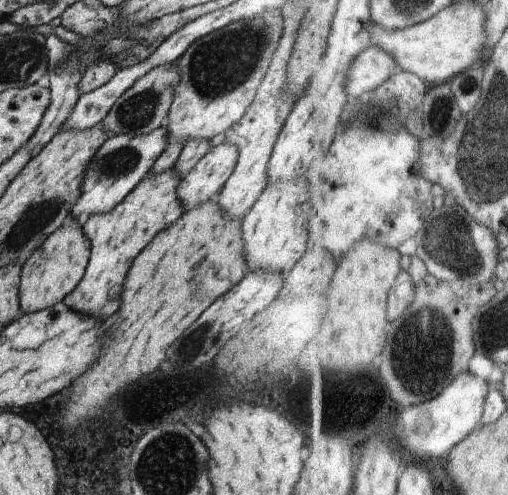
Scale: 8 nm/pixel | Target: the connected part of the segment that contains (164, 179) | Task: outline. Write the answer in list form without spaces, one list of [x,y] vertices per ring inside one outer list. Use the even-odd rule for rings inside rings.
[[[170,168],[161,174],[146,175],[138,185],[114,209],[104,213],[89,215],[83,220],[83,232],[91,243],[91,254],[82,279],[78,285],[63,299],[63,302],[75,312],[87,316],[96,316],[100,323],[109,323],[117,313],[121,304],[121,293],[132,262],[136,256],[153,240],[153,237],[163,229],[173,224],[185,211],[182,201],[177,195],[181,177]]]

